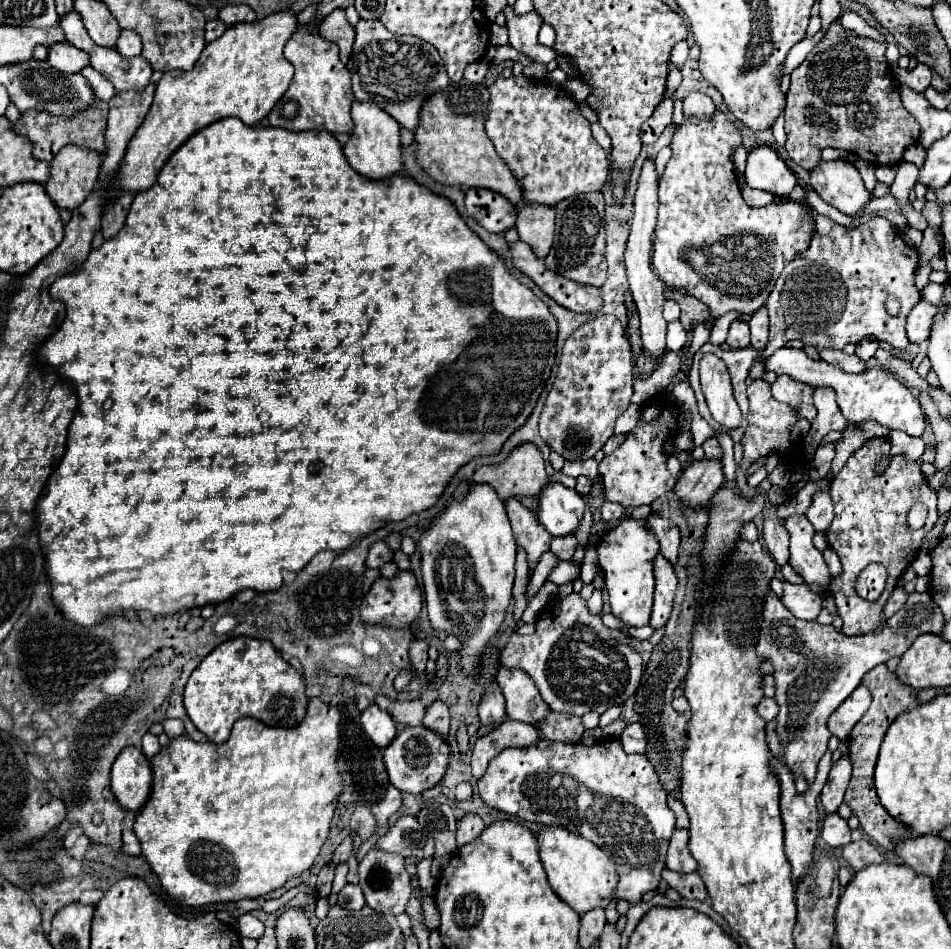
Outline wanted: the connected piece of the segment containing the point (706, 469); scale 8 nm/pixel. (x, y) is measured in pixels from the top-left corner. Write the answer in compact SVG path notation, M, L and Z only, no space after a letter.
M702 459L692 461L682 477L678 479L676 495L686 505L708 505L710 497L718 491L718 487L724 483L724 471L722 471L722 459Z

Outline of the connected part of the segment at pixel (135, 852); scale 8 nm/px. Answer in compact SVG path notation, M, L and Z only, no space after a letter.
M124 831L122 833L122 851L126 853L126 855L132 855L132 857L138 857L140 855L140 841L136 839L136 835L134 835L134 831Z

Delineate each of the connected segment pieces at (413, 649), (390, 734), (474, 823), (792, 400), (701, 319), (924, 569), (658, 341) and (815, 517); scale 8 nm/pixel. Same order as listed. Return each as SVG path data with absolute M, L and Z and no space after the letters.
M418 639L412 641L412 645L410 645L410 663L412 663L412 667L414 667L414 671L418 675L424 675L426 661L428 661L426 651L428 651L428 643L426 641L418 641Z
M370 705L368 709L362 711L360 715L360 725L364 733L378 745L386 747L394 737L396 737L396 725L388 711L382 711L378 705Z
M466 813L466 815L458 821L458 829L456 829L458 847L470 843L472 839L476 839L484 827L486 827L486 825L484 825L484 821L482 821L480 815L476 815L476 813Z
M778 375L776 383L772 385L772 395L792 405L800 417L814 419L814 405L812 405L812 387L806 387L806 383L798 383L796 379L790 379L788 375Z
M666 289L666 299L674 299L674 301L680 305L680 309L682 309L680 323L684 325L686 333L690 333L696 325L706 323L708 317L712 317L712 315L710 315L710 309L708 309L702 301L690 297L690 295L686 295L686 293Z
M920 551L920 553L916 555L912 567L914 567L914 571L916 571L918 577L920 577L920 575L928 575L928 573L930 573L930 567L932 567L932 563L930 563L930 555L924 553L924 551Z
M654 159L644 161L636 187L638 189L634 195L634 217L632 217L632 227L630 227L630 237L628 237L628 247L624 257L626 257L626 273L628 273L630 291L638 307L644 353L652 359L654 369L658 369L668 353L668 347L666 347L666 321L662 317L664 283L652 267L652 233L656 229L656 215L658 215L658 171L656 171Z
M822 491L822 493L814 495L814 501L808 507L806 517L814 525L816 533L826 535L826 529L830 527L830 523L834 519L834 505L832 505L832 499L830 499L828 491Z

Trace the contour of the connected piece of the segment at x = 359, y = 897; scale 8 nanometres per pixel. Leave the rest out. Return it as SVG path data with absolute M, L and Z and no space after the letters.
M346 883L342 887L342 891L338 893L338 905L346 907L346 909L362 909L366 905L362 889L354 883Z

